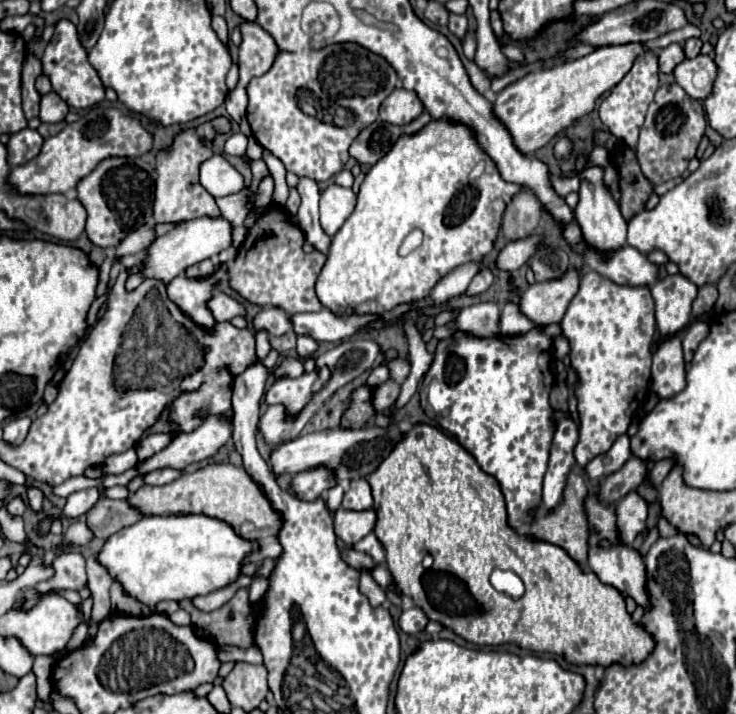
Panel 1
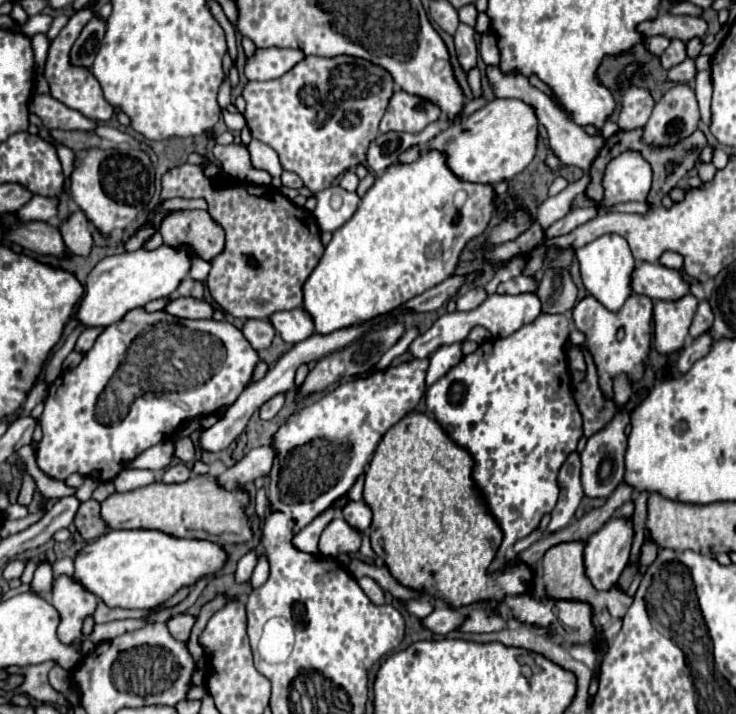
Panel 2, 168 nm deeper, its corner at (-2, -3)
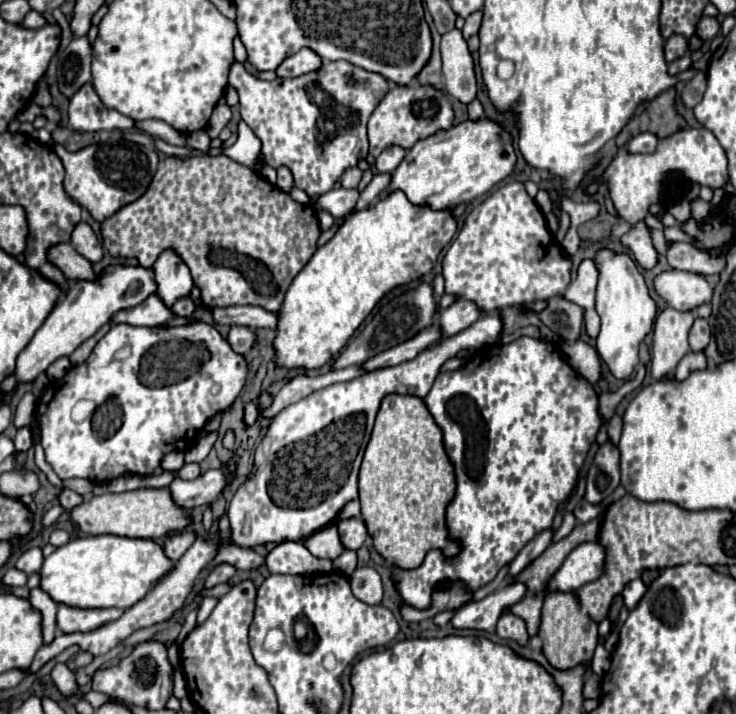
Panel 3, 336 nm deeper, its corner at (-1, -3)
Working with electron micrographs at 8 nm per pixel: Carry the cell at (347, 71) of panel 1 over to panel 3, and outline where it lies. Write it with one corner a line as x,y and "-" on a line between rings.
346,60
324,62
318,72
302,74
298,78
276,78
274,82
260,80
248,74
242,64
234,62
230,68
230,86
238,92
238,98
242,96
242,120
262,140
262,154
266,164
272,168
290,168
294,176
294,186
304,190
308,196
326,194
328,190
332,190
346,168
356,166
358,160
364,160
368,156
366,122
382,96
386,96
388,92
384,76
362,70

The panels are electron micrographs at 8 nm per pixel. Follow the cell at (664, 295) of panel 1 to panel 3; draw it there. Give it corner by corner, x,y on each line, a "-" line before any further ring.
666,308
654,322
654,344
652,344
652,366
650,374
660,380
674,372
676,364
690,352
688,330
692,328
694,314

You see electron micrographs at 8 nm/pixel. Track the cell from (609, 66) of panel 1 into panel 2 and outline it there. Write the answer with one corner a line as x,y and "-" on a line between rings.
493,98
461,124
453,124
435,136
425,150
445,152
447,166
461,180
497,184
501,180
511,180
531,164
537,150
537,136
539,122
531,104
519,98

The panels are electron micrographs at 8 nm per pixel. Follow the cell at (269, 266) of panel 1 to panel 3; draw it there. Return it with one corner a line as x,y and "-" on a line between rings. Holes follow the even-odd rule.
200,154
192,158
166,158
158,166
148,190
138,200
106,218
100,224
100,234
110,256
136,258
144,268
150,268
164,250
174,250
190,268
194,286
200,288
206,306
252,304
268,312
278,312
288,286
316,252
320,224
312,206
298,204
288,192
274,188
250,168
224,154
216,158
-
150,234
158,234
158,238
150,242
-
222,248
236,254
220,254

